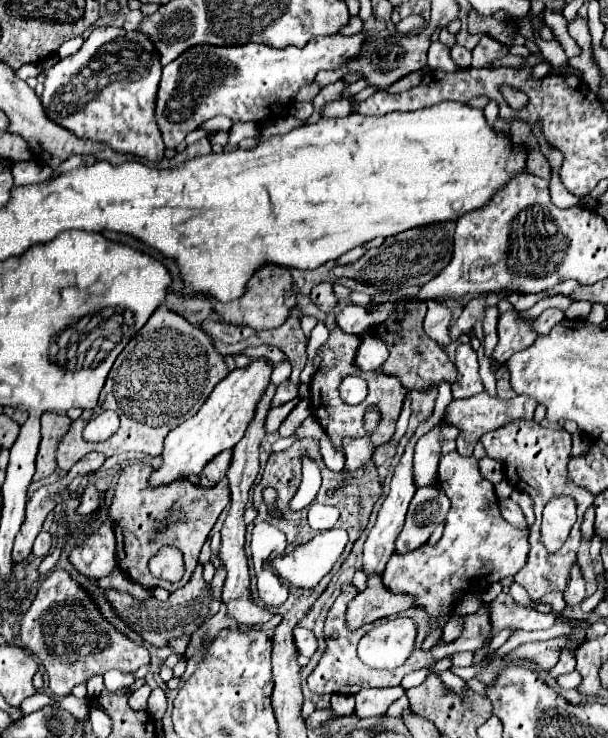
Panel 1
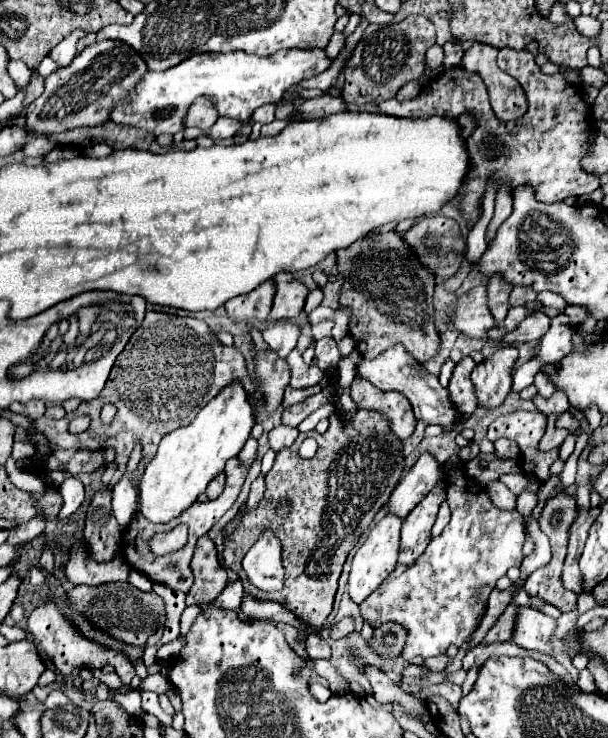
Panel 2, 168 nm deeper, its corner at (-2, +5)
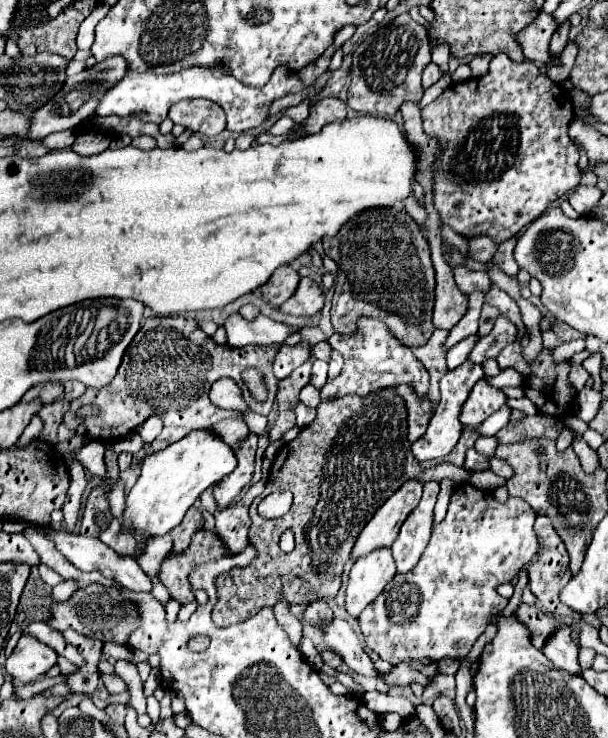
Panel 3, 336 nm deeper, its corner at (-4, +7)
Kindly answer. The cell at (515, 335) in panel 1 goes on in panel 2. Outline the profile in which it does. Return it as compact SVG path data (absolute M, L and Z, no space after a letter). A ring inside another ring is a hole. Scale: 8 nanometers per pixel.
M503 346L483 364L475 366L471 380L481 408L497 408L503 404L511 390L511 366L515 360L517 350L513 346Z

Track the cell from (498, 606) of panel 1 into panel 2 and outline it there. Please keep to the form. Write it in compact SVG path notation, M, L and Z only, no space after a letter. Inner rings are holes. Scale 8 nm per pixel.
M521 606L515 622L513 642L525 650L535 650L541 654L553 654L551 636L555 634L555 620L535 610L533 606Z

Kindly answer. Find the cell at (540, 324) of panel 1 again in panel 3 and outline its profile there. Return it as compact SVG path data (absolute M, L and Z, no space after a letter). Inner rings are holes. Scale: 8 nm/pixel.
M503 316L497 318L493 330L487 336L481 336L475 344L473 352L469 354L469 360L475 364L485 362L487 358L497 358L499 352L517 340L517 326L509 320L503 320Z

